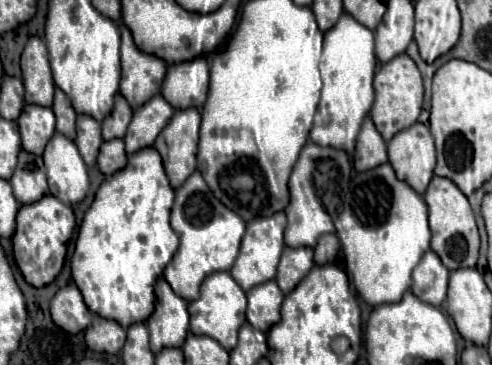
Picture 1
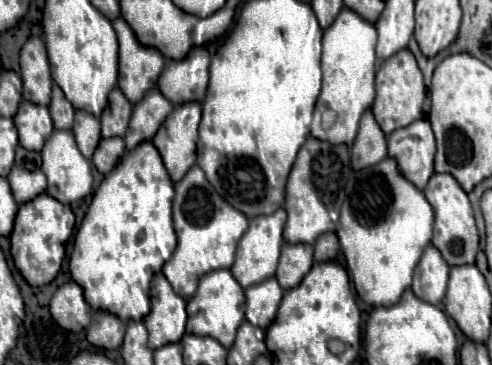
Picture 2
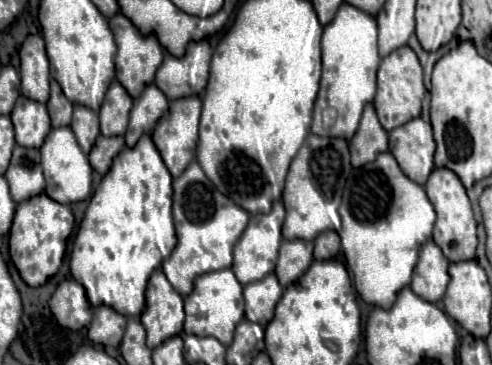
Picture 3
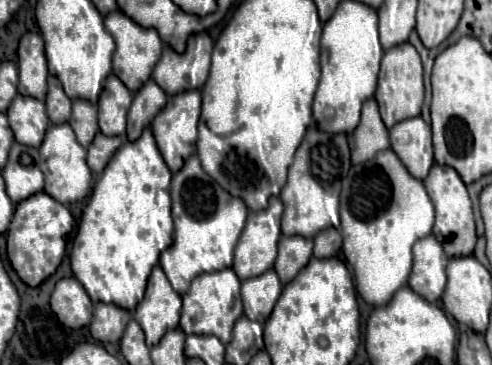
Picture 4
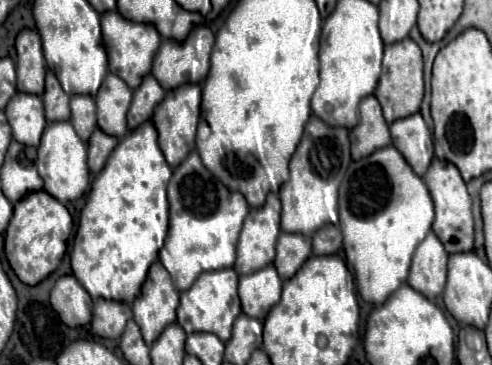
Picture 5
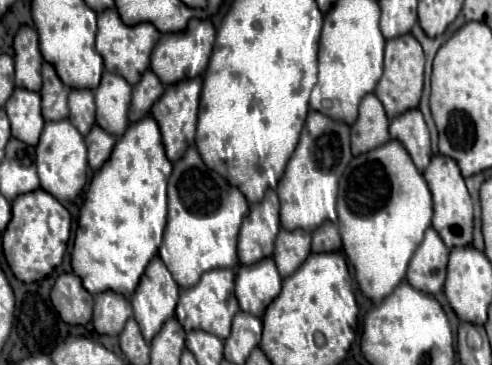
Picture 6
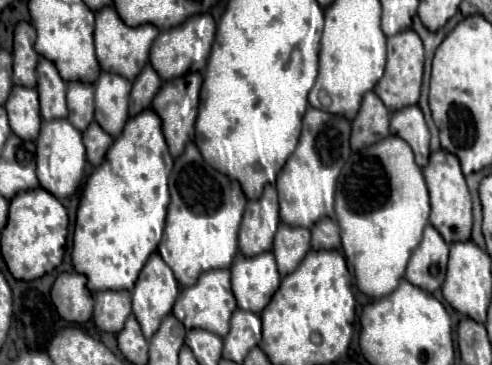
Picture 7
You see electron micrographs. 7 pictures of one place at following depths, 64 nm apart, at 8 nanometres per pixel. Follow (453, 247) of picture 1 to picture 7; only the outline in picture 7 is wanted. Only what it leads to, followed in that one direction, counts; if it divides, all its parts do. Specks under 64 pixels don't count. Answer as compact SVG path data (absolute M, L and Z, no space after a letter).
M438 150L430 154L430 162L428 166L422 170L426 184L428 184L428 192L430 192L430 224L440 232L440 236L448 242L468 242L470 240L470 230L472 230L472 200L470 200L470 192L466 188L466 180L464 174L460 170L460 162L456 160L454 154Z

